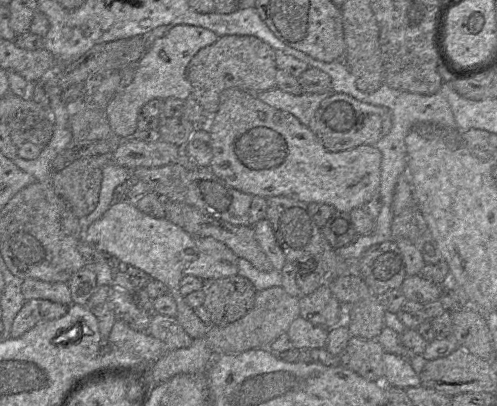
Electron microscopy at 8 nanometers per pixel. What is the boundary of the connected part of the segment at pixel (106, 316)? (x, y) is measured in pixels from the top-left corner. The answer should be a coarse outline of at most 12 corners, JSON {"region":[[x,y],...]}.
{"region":[[98,287],[85,306],[105,344],[117,320],[148,333],[151,315],[129,293]]}

